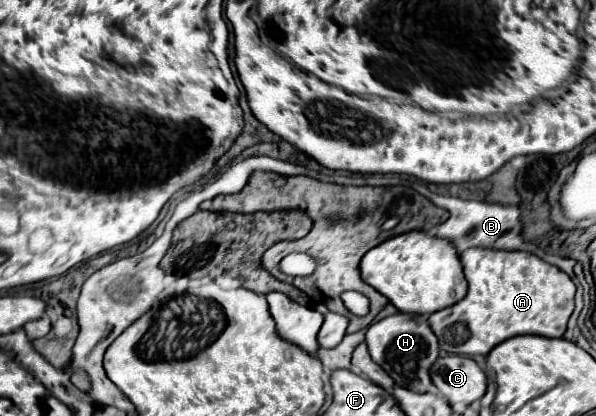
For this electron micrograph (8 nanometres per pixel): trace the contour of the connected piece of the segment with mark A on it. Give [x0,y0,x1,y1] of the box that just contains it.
[428,247,576,355]

